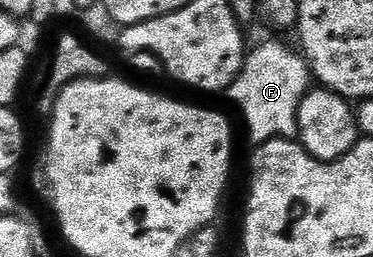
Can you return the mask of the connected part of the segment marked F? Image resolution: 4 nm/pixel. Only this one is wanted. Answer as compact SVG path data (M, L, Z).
M266 42L249 51L242 71L232 83L228 97L242 109L246 130L254 144L270 142L273 138L298 137L298 109L300 100L312 88L312 75L305 57L297 49L282 42Z

